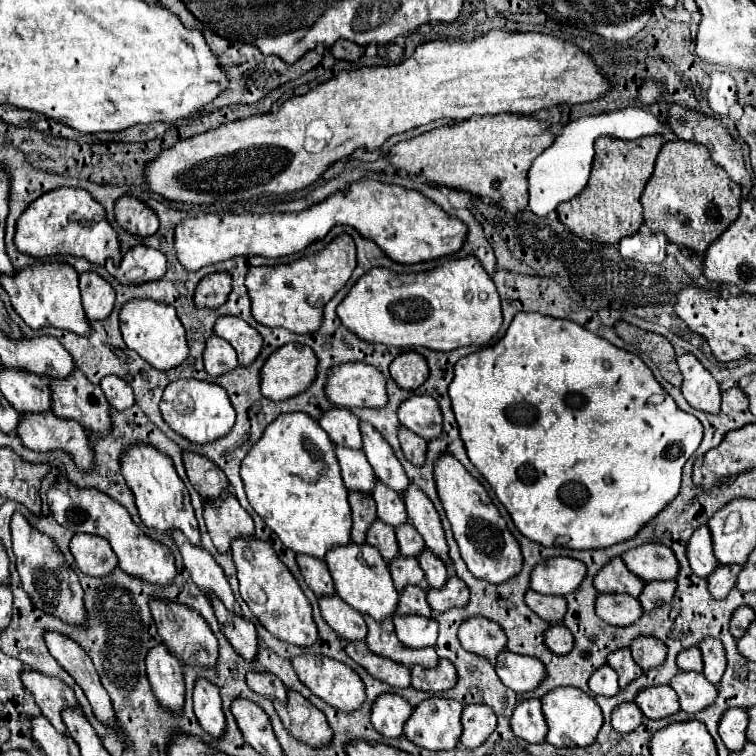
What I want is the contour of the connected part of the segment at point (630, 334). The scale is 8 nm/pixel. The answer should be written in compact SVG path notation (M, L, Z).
M617 321L615 331L625 343L633 345L639 353L643 353L643 349L645 349L645 353L657 365L661 375L673 387L681 387L683 377L681 377L681 371L679 371L679 367L675 363L675 351L673 351L671 343L665 337L661 337L657 333L651 333L651 331L643 331L643 329L633 327L633 325L625 323L625 321Z

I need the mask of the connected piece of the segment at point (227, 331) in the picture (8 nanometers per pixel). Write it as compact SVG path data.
M219 317L215 323L215 333L233 345L241 367L249 367L249 363L253 363L253 359L261 353L263 339L259 331L239 317Z

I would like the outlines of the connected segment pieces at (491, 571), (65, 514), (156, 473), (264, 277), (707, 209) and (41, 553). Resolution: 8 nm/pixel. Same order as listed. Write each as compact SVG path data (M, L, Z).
M443 455L435 461L435 483L441 505L451 523L455 541L461 549L461 557L467 563L469 571L477 579L485 579L493 585L501 585L513 579L513 575L519 575L523 567L521 547L513 533L507 529L497 507L491 503L483 485L477 479L473 479L457 459L449 455Z
M61 479L57 485L53 485L47 493L49 509L53 513L53 519L63 525L73 529L75 533L91 533L97 537L103 537L109 541L113 547L113 553L117 555L117 567L125 571L127 575L133 575L133 579L141 579L143 583L153 583L159 587L165 587L173 583L177 569L173 563L173 553L163 547L161 543L151 541L129 517L127 509L107 497L105 493L97 489L77 489L65 479Z
M137 445L123 455L121 469L123 469L123 477L127 479L127 485L131 487L133 495L135 495L139 517L147 529L155 529L155 531L163 531L163 533L171 533L173 529L179 529L185 533L185 537L193 545L201 547L201 533L197 527L195 511L189 501L187 487L181 481L181 477L177 475L173 461L167 455L159 453L153 447Z
M337 235L325 249L305 255L293 263L273 267L251 267L245 287L251 299L251 315L267 327L285 327L291 333L317 331L323 307L349 281L355 269L355 243L351 235Z
M679 139L667 141L661 147L641 203L645 209L645 225L653 233L663 233L671 243L703 257L707 247L737 219L741 197L741 187L727 177L723 167L711 161L703 145Z
M15 513L11 519L11 537L13 537L13 553L17 557L17 571L21 577L21 585L29 595L31 603L37 609L45 611L47 615L61 619L63 623L73 623L77 627L83 627L87 615L83 605L83 587L79 585L79 579L73 573L73 569L65 563L65 557L59 551L59 547L53 543L53 539L33 529L21 513Z

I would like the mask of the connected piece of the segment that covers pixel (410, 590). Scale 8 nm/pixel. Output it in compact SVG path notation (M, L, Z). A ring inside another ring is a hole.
M407 587L399 595L397 615L423 615L431 619L431 607L427 603L427 593L421 587Z

